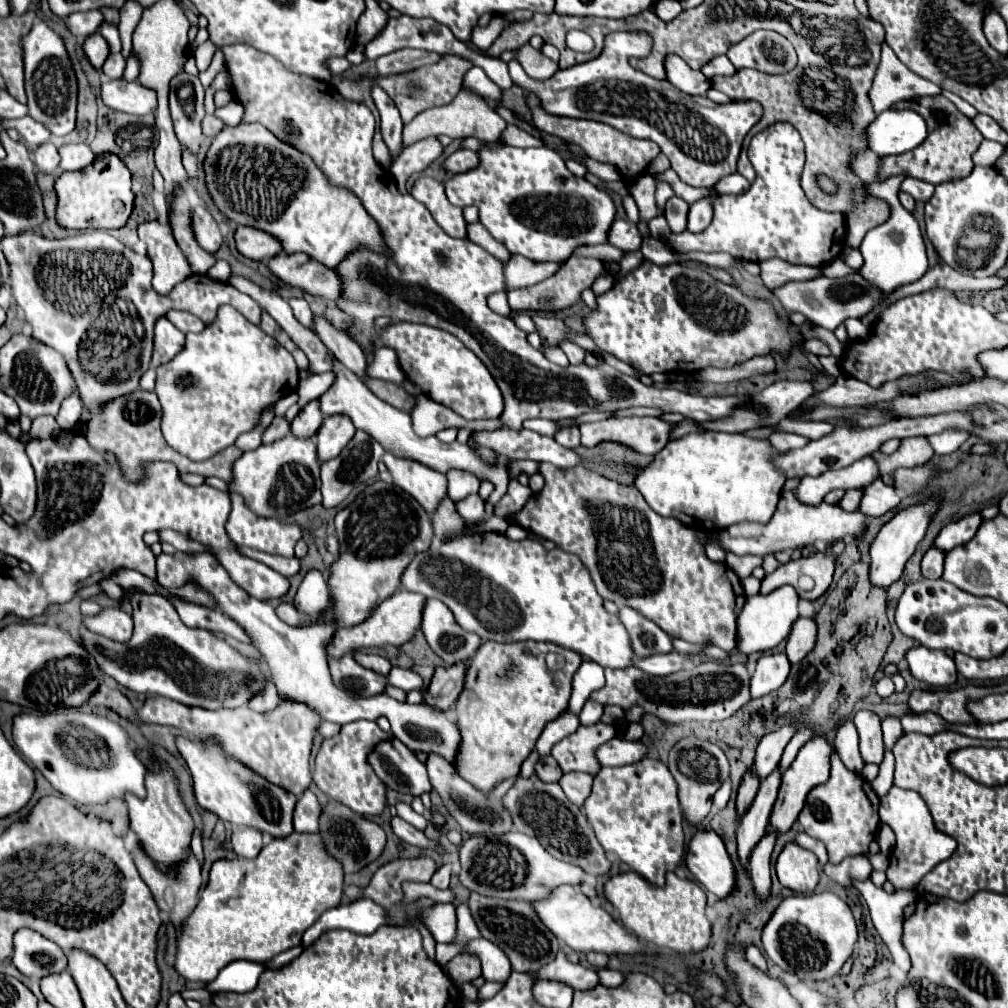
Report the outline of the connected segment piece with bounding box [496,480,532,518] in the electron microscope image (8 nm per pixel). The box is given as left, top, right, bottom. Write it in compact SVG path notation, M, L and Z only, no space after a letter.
M512 480L508 484L508 492L496 504L496 516L506 518L506 516L510 516L514 512L520 512L520 508L526 504L526 500L530 496L532 496L532 490L528 486L522 486L518 480Z

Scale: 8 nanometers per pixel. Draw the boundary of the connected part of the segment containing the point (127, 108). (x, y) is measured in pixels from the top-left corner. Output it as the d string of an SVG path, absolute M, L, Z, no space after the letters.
M122 78L102 82L102 100L110 110L132 116L142 116L156 108L156 94L152 90Z

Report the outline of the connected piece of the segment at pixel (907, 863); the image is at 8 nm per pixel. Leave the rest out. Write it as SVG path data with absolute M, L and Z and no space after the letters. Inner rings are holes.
M892 786L880 800L880 820L886 822L896 834L896 848L890 854L890 866L886 870L888 882L892 882L896 890L914 890L934 866L948 860L956 850L956 840L936 828L926 802L914 790Z

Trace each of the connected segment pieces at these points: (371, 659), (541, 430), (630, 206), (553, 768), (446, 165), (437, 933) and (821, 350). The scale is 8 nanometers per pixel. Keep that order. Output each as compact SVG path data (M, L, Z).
M356 652L354 658L364 666L364 668L374 668L378 672L388 672L392 668L392 664L388 666L388 660L376 654L364 654L364 652Z
M526 420L524 428L526 430L534 430L538 434L542 434L542 436L550 436L550 438L554 436L554 432L560 430L558 422L550 422L550 420Z
M630 194L625 196L622 200L622 204L626 211L627 218L634 223L638 223L640 220L640 213L633 197Z
M552 754L548 756L540 756L538 764L536 764L536 776L542 780L542 782L558 782L560 776L562 776L562 770L558 766L558 762L554 760Z
M458 150L454 154L450 154L444 162L442 162L442 168L446 172L452 172L452 174L458 174L458 172L464 172L464 170L470 170L478 164L478 156L476 152L472 150Z
M436 902L434 906L428 906L428 910L424 908L424 912L420 912L420 918L424 926L428 926L428 930L434 934L436 942L450 942L454 938L456 910L452 904Z
M818 338L806 340L806 342L804 342L804 348L806 348L808 352L816 354L816 356L830 356L830 350L828 350L828 346L826 346L822 340L818 340Z

